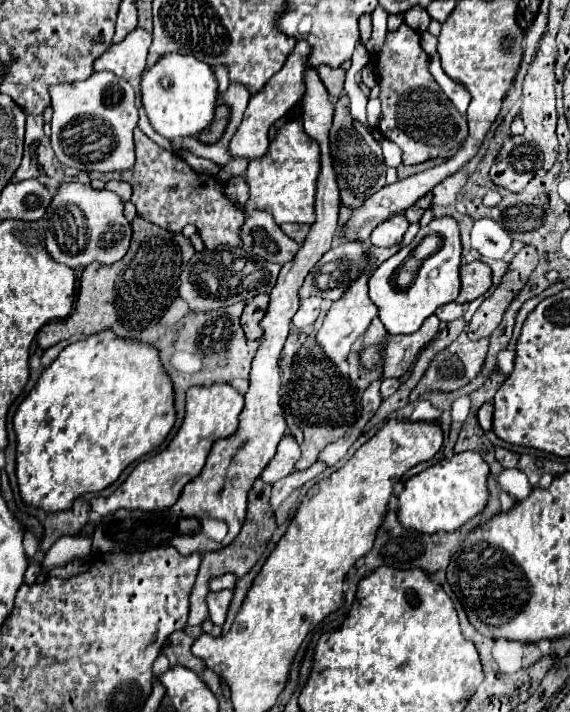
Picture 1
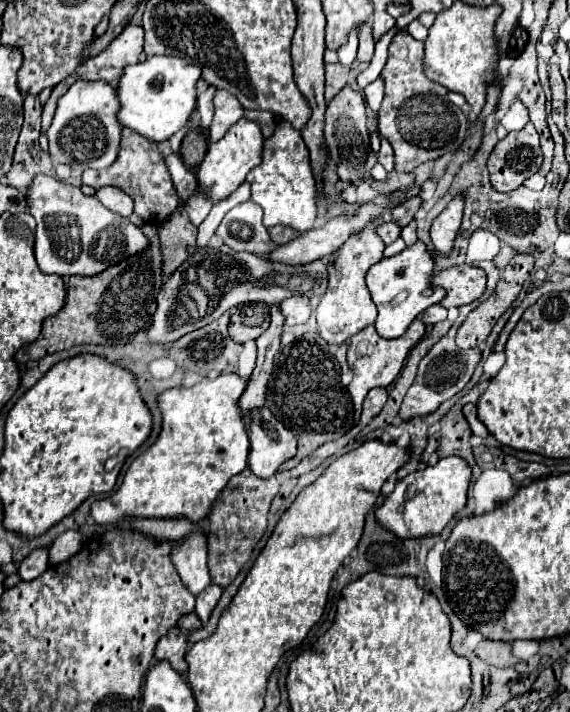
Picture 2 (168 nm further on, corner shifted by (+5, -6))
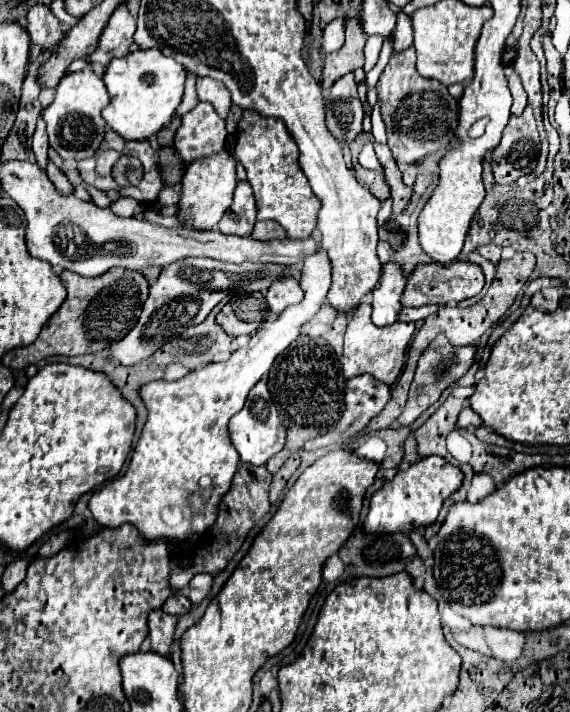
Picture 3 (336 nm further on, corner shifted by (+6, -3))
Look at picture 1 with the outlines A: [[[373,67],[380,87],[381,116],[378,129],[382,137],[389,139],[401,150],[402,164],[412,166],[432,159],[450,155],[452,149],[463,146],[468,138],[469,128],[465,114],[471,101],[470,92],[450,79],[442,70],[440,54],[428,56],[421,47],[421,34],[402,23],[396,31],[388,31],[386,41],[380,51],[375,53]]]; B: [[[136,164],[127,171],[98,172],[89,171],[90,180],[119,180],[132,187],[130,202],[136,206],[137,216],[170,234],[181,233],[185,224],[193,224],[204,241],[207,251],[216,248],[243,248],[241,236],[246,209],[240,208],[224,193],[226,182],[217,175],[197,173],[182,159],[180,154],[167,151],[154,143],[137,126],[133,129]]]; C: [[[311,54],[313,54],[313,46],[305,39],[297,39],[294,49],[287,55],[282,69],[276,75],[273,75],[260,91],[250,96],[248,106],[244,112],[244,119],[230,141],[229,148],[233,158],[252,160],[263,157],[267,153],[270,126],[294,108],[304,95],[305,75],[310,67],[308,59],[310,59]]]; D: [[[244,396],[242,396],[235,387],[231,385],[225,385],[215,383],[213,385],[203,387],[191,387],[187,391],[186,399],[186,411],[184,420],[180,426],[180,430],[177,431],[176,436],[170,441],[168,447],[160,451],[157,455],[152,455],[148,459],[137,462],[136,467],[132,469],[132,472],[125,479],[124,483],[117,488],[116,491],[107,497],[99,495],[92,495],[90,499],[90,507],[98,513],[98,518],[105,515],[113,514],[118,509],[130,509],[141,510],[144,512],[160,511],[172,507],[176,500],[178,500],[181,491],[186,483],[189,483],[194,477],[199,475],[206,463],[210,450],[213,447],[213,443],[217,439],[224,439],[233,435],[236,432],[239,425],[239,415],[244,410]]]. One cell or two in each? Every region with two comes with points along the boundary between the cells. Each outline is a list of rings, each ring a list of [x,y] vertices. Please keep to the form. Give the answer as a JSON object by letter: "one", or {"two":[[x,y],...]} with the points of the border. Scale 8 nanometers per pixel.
{"A":{"two":[[429,56],[428,70],[431,76],[453,106],[460,113],[464,114]]},"B":"one","C":"one","D":"one"}

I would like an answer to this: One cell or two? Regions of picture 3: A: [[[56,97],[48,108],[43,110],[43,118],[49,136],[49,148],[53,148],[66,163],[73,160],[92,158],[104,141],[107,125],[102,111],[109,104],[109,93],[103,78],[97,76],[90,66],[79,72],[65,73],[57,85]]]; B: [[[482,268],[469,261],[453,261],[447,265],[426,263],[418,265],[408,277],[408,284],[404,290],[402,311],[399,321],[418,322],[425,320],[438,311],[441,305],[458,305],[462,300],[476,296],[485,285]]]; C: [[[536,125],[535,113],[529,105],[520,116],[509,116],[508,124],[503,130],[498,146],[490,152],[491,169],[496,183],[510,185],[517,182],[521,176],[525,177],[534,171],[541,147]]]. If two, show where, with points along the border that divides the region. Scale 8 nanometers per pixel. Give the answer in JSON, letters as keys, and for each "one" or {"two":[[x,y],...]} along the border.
{"A":"one","B":{"two":[[439,306],[437,304],[424,304],[403,307]]},"C":"one"}

